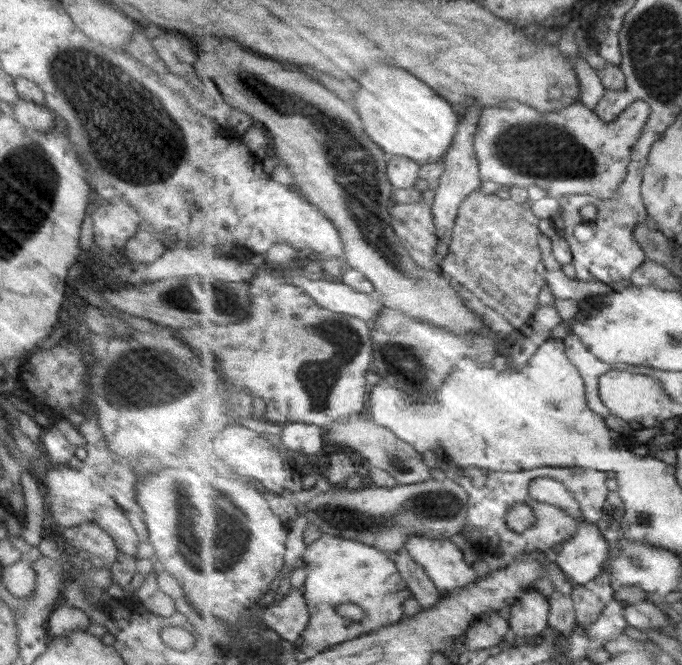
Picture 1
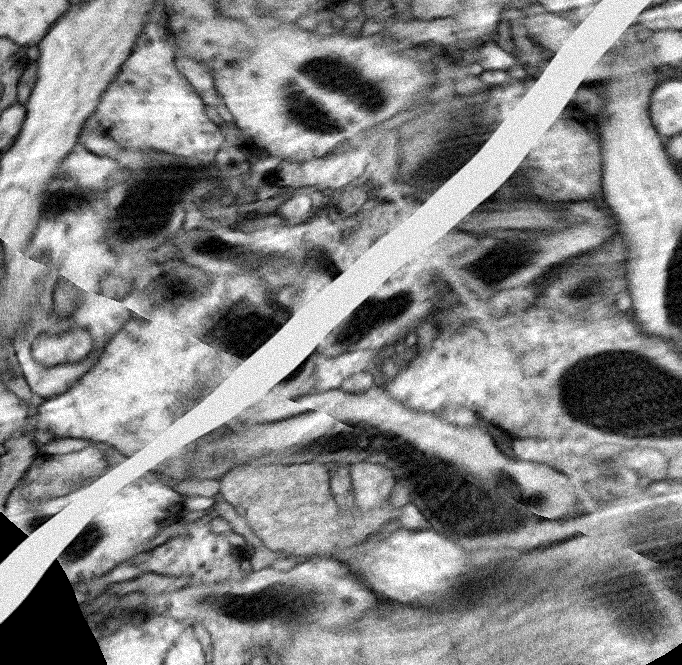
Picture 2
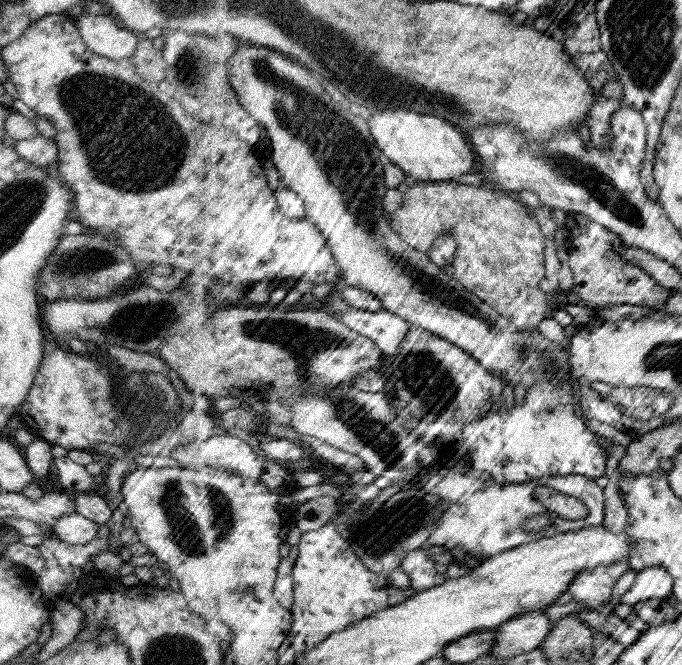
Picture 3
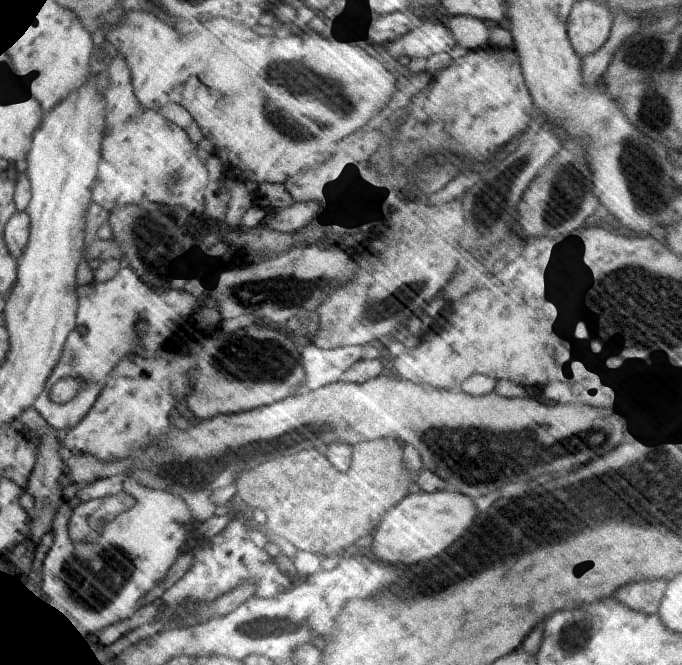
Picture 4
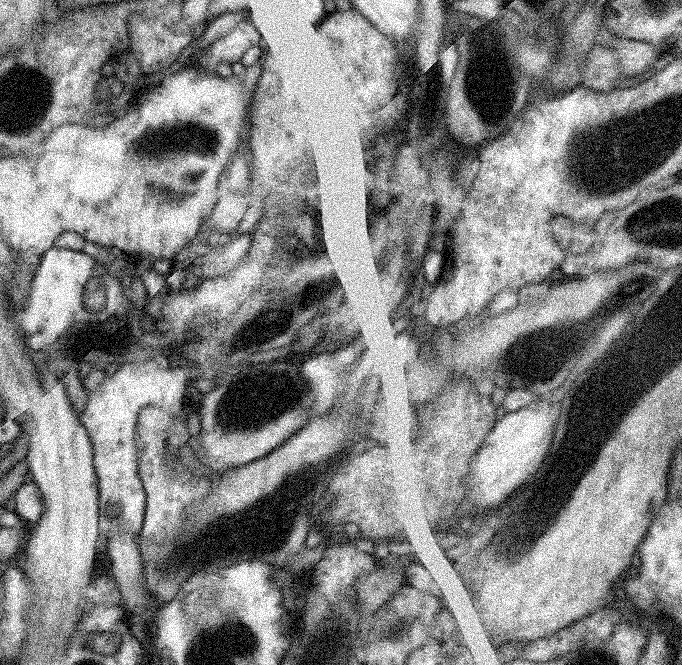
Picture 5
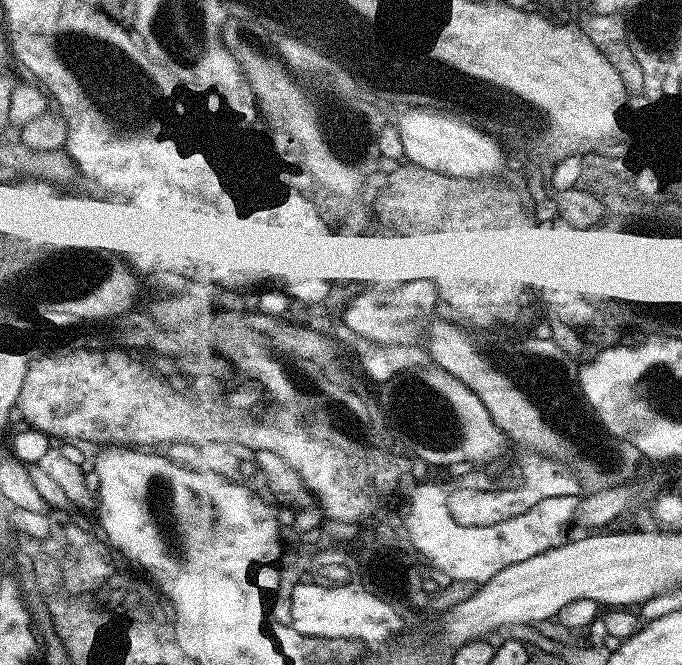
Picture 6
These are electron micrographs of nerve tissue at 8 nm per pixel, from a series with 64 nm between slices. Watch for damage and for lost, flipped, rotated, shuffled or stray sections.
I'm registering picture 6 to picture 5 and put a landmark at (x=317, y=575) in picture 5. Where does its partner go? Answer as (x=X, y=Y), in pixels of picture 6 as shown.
(x=577, y=321)

